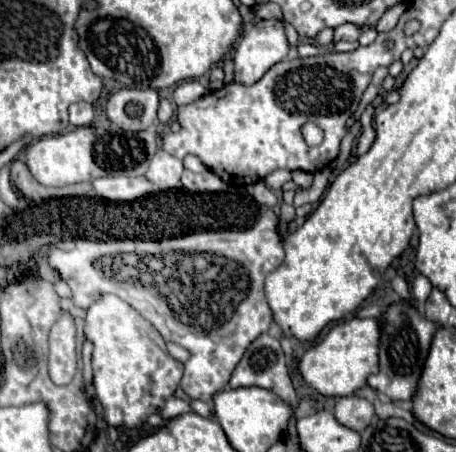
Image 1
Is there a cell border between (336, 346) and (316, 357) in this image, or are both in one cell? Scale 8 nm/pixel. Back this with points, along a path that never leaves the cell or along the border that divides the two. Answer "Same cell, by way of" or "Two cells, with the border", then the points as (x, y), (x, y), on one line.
Same cell, by way of (326, 344)

